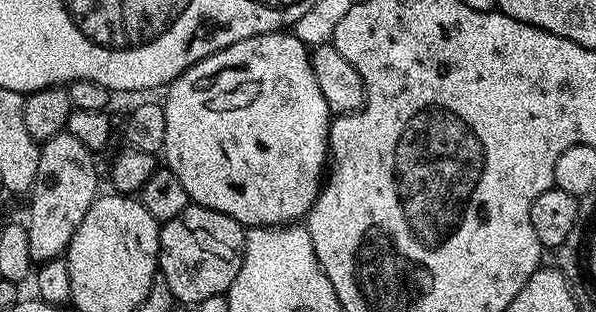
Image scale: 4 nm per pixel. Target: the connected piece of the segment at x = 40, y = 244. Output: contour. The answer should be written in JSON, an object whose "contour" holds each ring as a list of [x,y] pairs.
{"contour":[[[67,130],[40,145],[39,166],[31,189],[33,201],[29,204],[27,219],[27,242],[31,242],[30,254],[34,265],[46,264],[49,260],[64,257],[69,243],[79,230],[79,222],[87,218],[93,201],[99,195],[97,189],[97,164],[95,153],[87,150],[79,138]]]}

